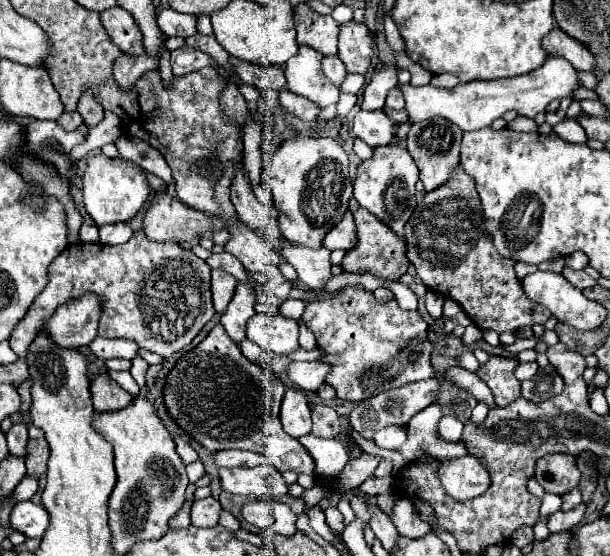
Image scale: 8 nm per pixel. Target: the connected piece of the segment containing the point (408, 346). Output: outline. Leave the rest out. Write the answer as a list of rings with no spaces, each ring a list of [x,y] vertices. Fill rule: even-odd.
[[[347,286],[347,288],[343,288],[339,294],[335,294],[331,298],[309,302],[305,306],[305,312],[303,312],[303,322],[315,334],[317,346],[327,352],[327,356],[323,360],[333,366],[331,372],[327,374],[325,382],[329,382],[337,390],[337,396],[343,398],[343,400],[357,402],[357,400],[371,398],[371,396],[375,396],[375,394],[379,394],[383,390],[399,388],[399,386],[403,386],[407,382],[419,382],[419,380],[427,380],[427,378],[445,376],[451,386],[459,386],[461,390],[467,390],[469,394],[475,396],[475,400],[487,404],[489,410],[495,408],[491,390],[487,388],[487,384],[483,384],[483,380],[477,374],[473,374],[473,372],[469,372],[465,368],[459,368],[459,366],[451,366],[447,374],[441,374],[441,372],[437,372],[433,368],[431,358],[429,358],[431,342],[427,338],[427,322],[417,312],[401,310],[397,306],[397,302],[381,304],[381,302],[377,302],[373,298],[373,294],[369,290],[363,290],[361,286]]]

